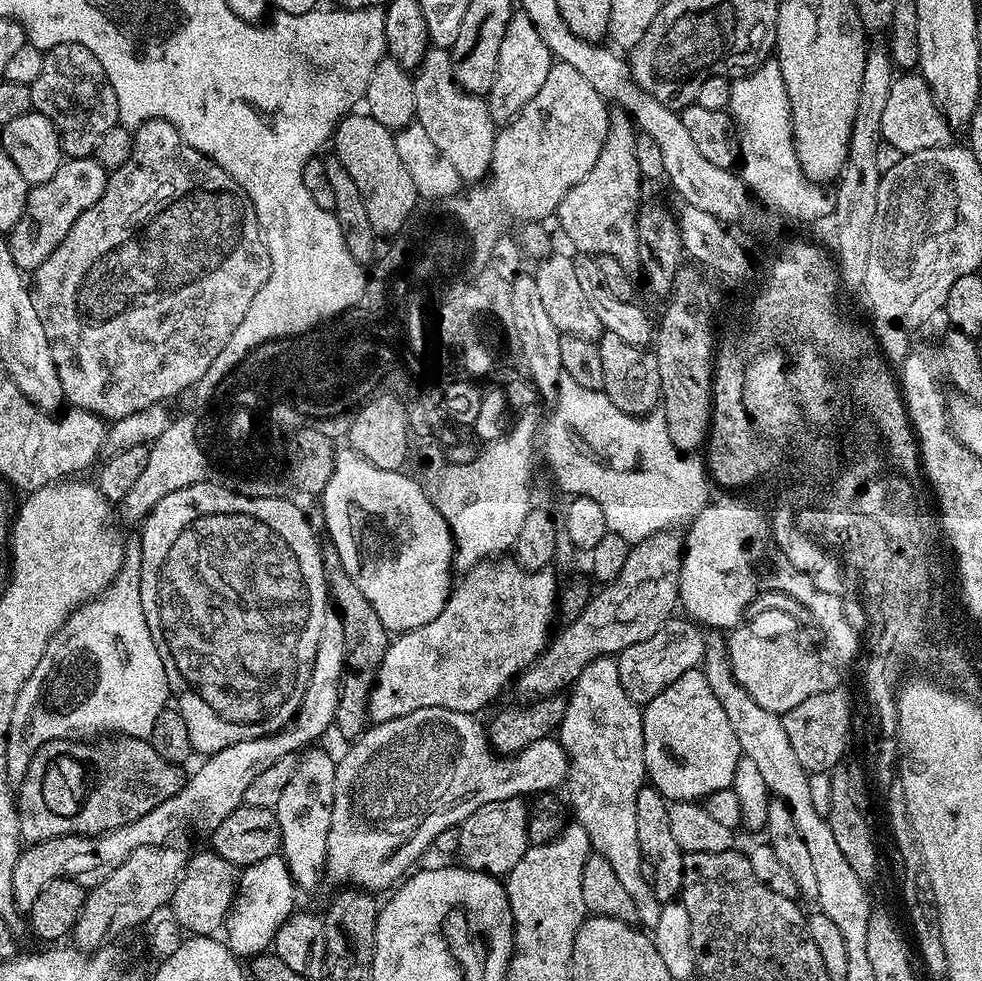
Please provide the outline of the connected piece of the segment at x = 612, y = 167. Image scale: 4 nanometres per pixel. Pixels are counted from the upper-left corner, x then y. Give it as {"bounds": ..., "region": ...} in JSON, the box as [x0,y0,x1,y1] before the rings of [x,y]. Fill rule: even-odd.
{"bounds":[554,123,642,274],"region":[[[631,123],[609,127],[602,154],[598,154],[598,162],[594,162],[594,170],[590,170],[582,182],[568,189],[554,213],[555,219],[560,219],[565,238],[577,248],[577,253],[618,258],[618,262],[622,262],[622,266],[633,274],[640,272],[640,229],[636,202],[640,198],[642,184],[635,158],[636,138],[637,133]]]}

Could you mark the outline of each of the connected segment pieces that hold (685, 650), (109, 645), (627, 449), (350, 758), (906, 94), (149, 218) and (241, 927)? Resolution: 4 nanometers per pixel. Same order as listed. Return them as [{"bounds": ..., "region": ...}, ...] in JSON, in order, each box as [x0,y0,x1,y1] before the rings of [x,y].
[{"bounds":[616,618,705,706],"region":[[[688,618],[683,619],[667,620],[662,630],[658,630],[658,634],[646,638],[646,642],[640,642],[640,648],[630,646],[632,652],[628,652],[628,656],[623,656],[624,664],[616,660],[618,674],[624,672],[622,690],[626,690],[626,694],[632,692],[630,698],[636,696],[634,699],[636,704],[641,706],[648,704],[658,694],[662,694],[662,690],[666,690],[670,682],[682,678],[682,674],[693,671],[703,661],[705,633],[700,633],[702,628],[699,623]]]},{"bounds":[6,542,169,782],"region":[[[132,542],[125,547],[124,565],[112,579],[111,586],[68,615],[68,621],[50,638],[42,662],[38,662],[34,674],[26,678],[10,718],[6,746],[8,778],[13,782],[23,780],[36,751],[52,740],[92,738],[88,736],[102,732],[121,732],[118,734],[124,738],[148,738],[154,722],[169,704],[166,666],[162,666],[162,654],[158,654],[158,646],[154,646],[154,638],[150,638],[150,626],[146,626],[146,614],[142,610],[140,546]]]},{"bounds":[542,375,710,546],"region":[[[563,375],[560,377],[560,391],[558,399],[555,401],[556,409],[552,412],[552,417],[545,424],[542,424],[542,448],[544,444],[544,460],[548,463],[548,468],[552,471],[552,476],[556,479],[556,484],[562,491],[568,492],[569,497],[585,496],[586,498],[594,498],[594,502],[598,502],[598,506],[602,506],[602,515],[606,517],[606,526],[609,532],[618,534],[618,538],[626,538],[629,546],[640,543],[641,540],[650,538],[659,532],[667,532],[675,529],[676,524],[680,524],[692,518],[696,513],[703,510],[704,505],[710,500],[710,480],[706,475],[706,468],[703,463],[700,464],[692,454],[682,454],[679,449],[674,446],[674,442],[670,442],[670,430],[666,428],[666,418],[659,411],[650,412],[646,416],[631,416],[622,410],[618,410],[618,406],[614,406],[614,402],[610,402],[610,398],[605,392],[594,390],[582,390],[582,386],[578,386],[578,382],[574,382],[574,378]]]},{"bounds":[324,706,568,894],"region":[[[426,706],[422,710],[414,710],[412,714],[402,714],[402,718],[390,718],[381,724],[373,723],[371,727],[360,733],[355,743],[349,747],[353,748],[344,757],[339,757],[336,760],[334,806],[330,814],[330,834],[326,838],[326,858],[324,859],[324,872],[327,879],[329,876],[336,883],[336,886],[355,886],[373,894],[380,894],[383,888],[389,887],[388,889],[391,889],[397,882],[405,879],[406,873],[413,867],[411,864],[427,848],[431,849],[435,845],[438,834],[442,834],[442,830],[463,824],[467,816],[474,814],[474,810],[478,810],[478,806],[486,806],[486,802],[528,798],[533,794],[548,794],[556,790],[559,784],[561,787],[567,781],[568,755],[564,747],[560,745],[559,739],[549,735],[540,741],[531,742],[516,755],[501,755],[492,751],[492,746],[488,742],[488,733],[485,725],[483,723],[479,724],[476,719],[477,717],[471,712],[446,710],[442,706]]]},{"bounds":[880,74,954,154],"region":[[[900,74],[893,79],[890,94],[886,98],[880,134],[887,147],[889,144],[890,147],[897,148],[897,153],[907,154],[927,148],[941,148],[953,139],[954,132],[941,112],[940,105],[932,97],[924,77],[919,74]]]},{"bounds":[30,120,270,422],"region":[[[148,120],[135,129],[132,137],[132,153],[130,158],[126,158],[126,162],[117,172],[109,175],[108,185],[102,194],[102,198],[98,198],[98,202],[94,202],[94,206],[90,206],[90,210],[86,210],[80,215],[78,222],[74,222],[74,226],[70,226],[70,234],[66,234],[66,238],[62,238],[62,242],[54,250],[54,254],[50,254],[50,258],[46,258],[46,262],[42,262],[42,266],[38,266],[36,271],[31,273],[30,291],[32,293],[32,301],[34,302],[34,310],[38,310],[38,318],[42,322],[42,330],[46,330],[46,338],[50,342],[54,366],[58,370],[58,378],[62,382],[65,401],[71,407],[92,412],[105,422],[115,422],[126,418],[130,414],[138,414],[138,410],[146,410],[155,404],[164,404],[168,402],[171,396],[176,396],[179,392],[186,391],[187,388],[188,391],[195,389],[196,383],[202,378],[202,374],[206,374],[206,370],[210,370],[210,362],[214,362],[214,358],[218,358],[222,346],[226,346],[226,342],[230,342],[230,334],[234,334],[234,330],[238,330],[238,322],[242,322],[242,318],[246,318],[246,310],[250,310],[250,302],[254,302],[254,294],[258,294],[258,290],[262,290],[262,286],[266,286],[269,278],[270,254],[268,253],[267,246],[264,245],[264,234],[260,231],[260,223],[256,217],[256,211],[250,202],[250,198],[244,193],[244,188],[238,186],[238,182],[234,182],[234,178],[230,178],[230,174],[226,174],[226,170],[222,170],[222,166],[218,166],[209,156],[204,156],[198,150],[194,150],[194,146],[190,146],[185,142],[182,134],[178,134],[178,130],[174,126],[170,126],[170,122],[165,120]]]},{"bounds":[222,855,298,958],"region":[[[283,855],[262,858],[262,862],[247,865],[239,873],[236,897],[232,900],[232,908],[222,929],[228,949],[237,958],[261,955],[267,949],[264,947],[267,944],[269,947],[275,941],[276,932],[297,907],[296,895],[298,889],[296,883],[292,881],[292,875],[288,873]]]}]

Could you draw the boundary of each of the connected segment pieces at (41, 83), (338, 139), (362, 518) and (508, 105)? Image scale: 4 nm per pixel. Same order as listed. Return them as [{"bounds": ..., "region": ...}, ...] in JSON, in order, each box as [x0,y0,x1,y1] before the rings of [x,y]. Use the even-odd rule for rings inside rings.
[{"bounds":[29,43,119,159],"region":[[[59,43],[58,46],[47,49],[43,56],[41,73],[29,88],[33,111],[40,112],[54,122],[60,132],[60,145],[65,155],[71,159],[92,156],[103,134],[119,123],[118,100],[114,95],[114,88],[106,78],[101,62],[81,43]]]},{"bounds":[330,114,418,238],"region":[[[349,114],[337,124],[330,144],[331,147],[336,147],[335,160],[342,166],[346,166],[346,174],[350,174],[350,178],[354,178],[354,183],[358,185],[358,194],[362,194],[362,202],[366,202],[366,215],[370,217],[370,226],[374,226],[377,237],[391,238],[403,227],[408,217],[417,210],[418,195],[409,171],[406,170],[402,159],[398,156],[393,129],[382,126],[382,122],[378,122],[370,115],[356,115]]]},{"bounds":[322,450,456,634],"region":[[[351,450],[337,451],[334,470],[326,490],[322,493],[322,511],[327,539],[336,548],[338,558],[358,590],[374,606],[374,614],[382,618],[382,626],[389,634],[409,632],[426,622],[434,622],[446,606],[453,587],[456,543],[448,529],[446,518],[438,514],[428,497],[425,485],[407,476],[407,471],[378,470],[366,458]]]},{"bounds":[488,10,554,126],"region":[[[522,10],[510,18],[506,26],[506,34],[502,38],[502,46],[498,50],[498,70],[494,78],[494,86],[490,86],[488,95],[488,110],[490,118],[497,126],[503,126],[519,112],[520,107],[534,94],[538,94],[546,74],[549,73],[554,57],[546,42],[542,42],[542,34],[534,30],[534,22]]]}]

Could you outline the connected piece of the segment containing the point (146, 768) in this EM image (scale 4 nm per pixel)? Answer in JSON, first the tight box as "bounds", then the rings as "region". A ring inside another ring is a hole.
{"bounds":[76,738,182,836],"region":[[[124,738],[118,742],[112,748],[108,764],[103,767],[101,765],[95,775],[98,786],[89,789],[91,799],[87,807],[84,812],[80,812],[80,816],[76,816],[76,828],[80,828],[80,836],[98,836],[101,832],[109,832],[128,824],[154,810],[154,806],[169,796],[178,794],[182,780],[176,777],[177,765],[162,758],[149,744]]]}

